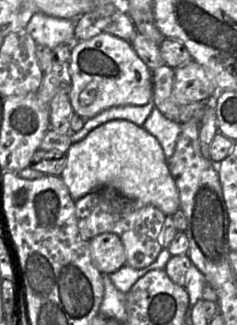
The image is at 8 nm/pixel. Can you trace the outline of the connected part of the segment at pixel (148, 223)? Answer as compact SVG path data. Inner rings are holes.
M101 188L75 202L78 228L83 238L91 240L104 233L119 236L126 253L126 264L142 269L153 263L162 250L161 231L166 215L153 205L129 199L113 188Z

